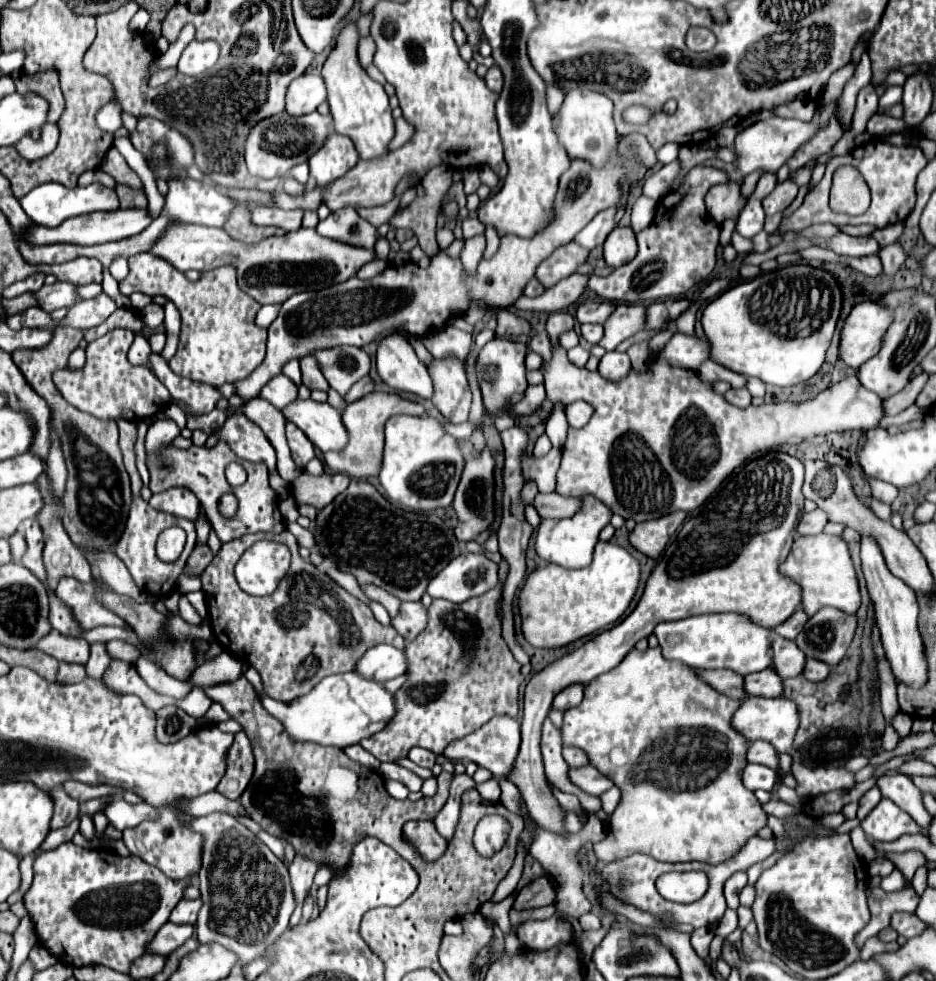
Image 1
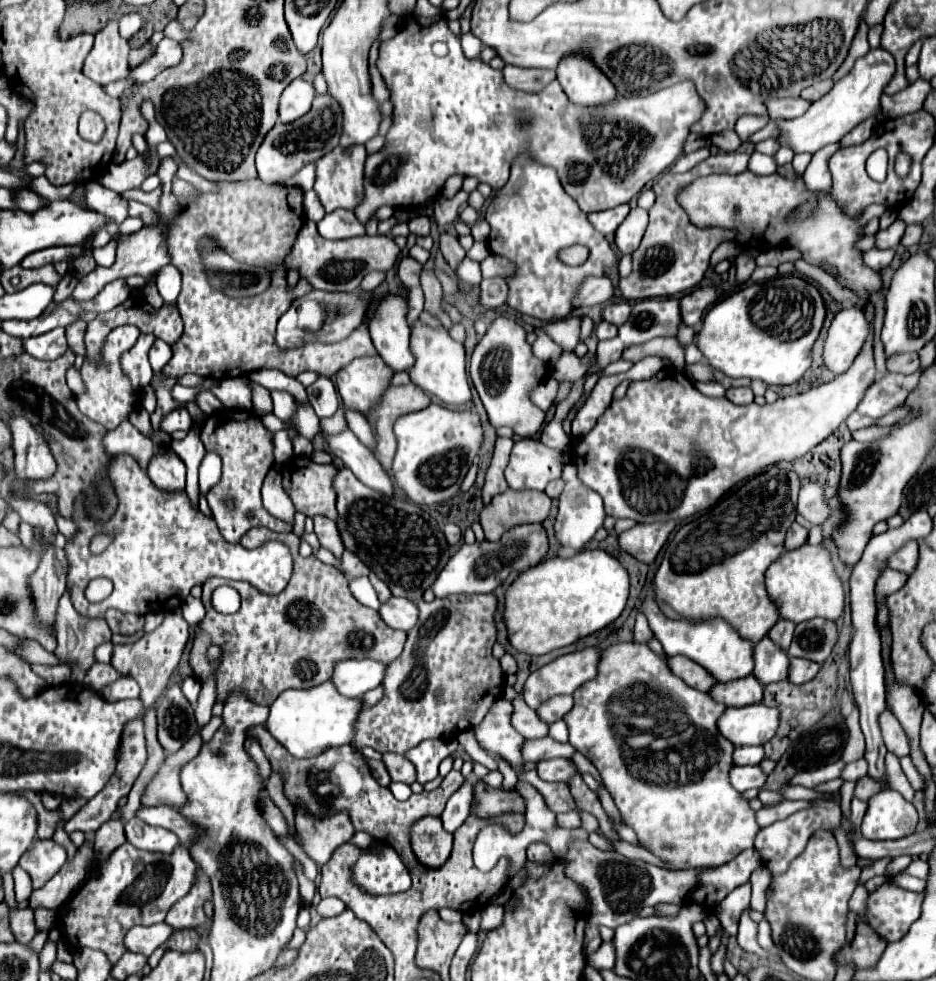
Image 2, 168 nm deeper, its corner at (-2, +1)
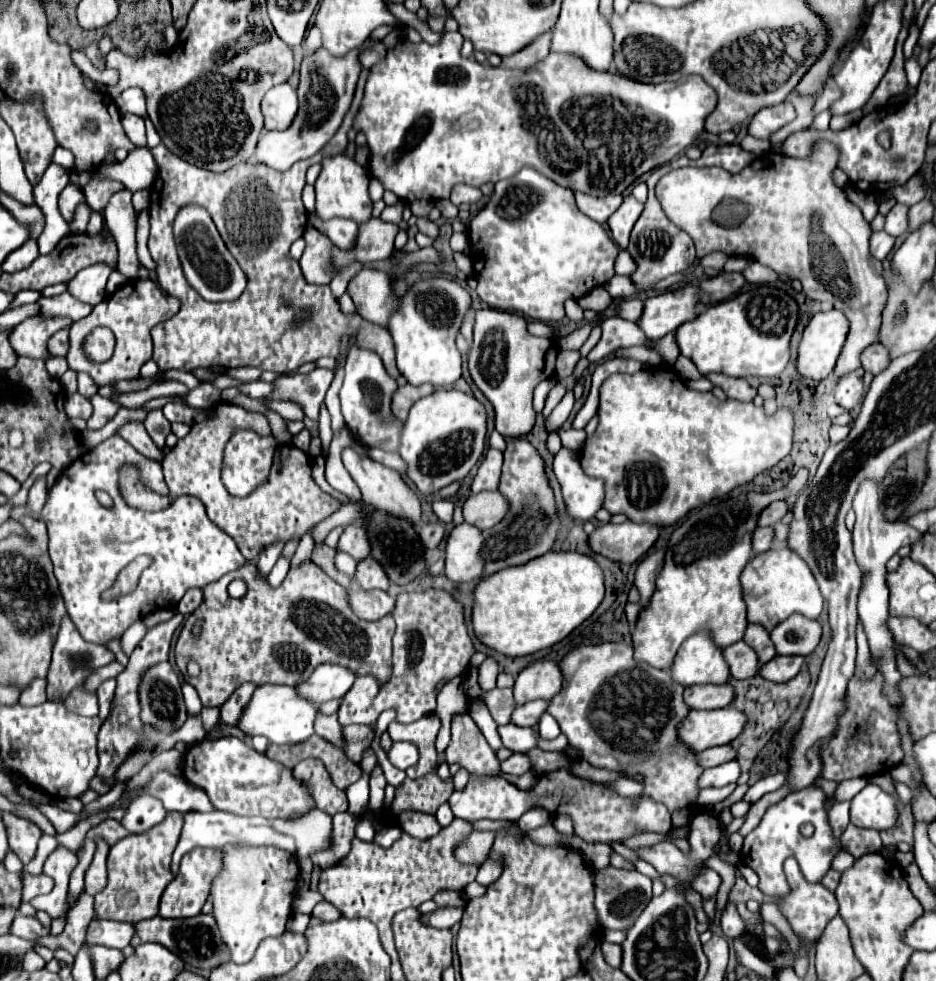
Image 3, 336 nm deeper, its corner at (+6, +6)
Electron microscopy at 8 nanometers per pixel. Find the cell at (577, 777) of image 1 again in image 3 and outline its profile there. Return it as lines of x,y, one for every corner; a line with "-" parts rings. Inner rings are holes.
513,753
509,759
501,761
501,771
503,773
509,773
509,775
521,775
525,771
531,769
531,763
525,755
519,755
519,753

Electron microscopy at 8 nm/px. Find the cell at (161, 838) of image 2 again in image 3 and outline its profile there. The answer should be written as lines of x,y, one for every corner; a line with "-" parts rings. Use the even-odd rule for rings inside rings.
141,795
131,803
127,817
123,819
123,827
129,829
131,833
143,833
151,825
157,825
159,821
163,821
165,813
167,811
165,811
163,803
159,803
155,797

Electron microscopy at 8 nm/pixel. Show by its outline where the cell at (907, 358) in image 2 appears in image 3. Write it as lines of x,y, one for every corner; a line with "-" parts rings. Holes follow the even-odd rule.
871,343
863,353
861,353
861,367
873,375
881,373
889,365
887,351
879,343

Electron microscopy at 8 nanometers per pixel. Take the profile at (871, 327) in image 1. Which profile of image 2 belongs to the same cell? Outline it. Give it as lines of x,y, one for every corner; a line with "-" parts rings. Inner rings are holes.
857,306
843,308
831,322
827,338
825,338
825,366
835,372
843,374
849,370
853,360
861,354
867,338
871,332
871,322
867,320
865,312

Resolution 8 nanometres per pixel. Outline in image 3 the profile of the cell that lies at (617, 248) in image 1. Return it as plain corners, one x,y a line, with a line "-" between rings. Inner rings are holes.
625,195
619,209
609,217
609,229
611,229
613,241
621,249
627,249
629,233
631,233
635,221
639,219
641,211
643,211
643,203
639,203
633,195

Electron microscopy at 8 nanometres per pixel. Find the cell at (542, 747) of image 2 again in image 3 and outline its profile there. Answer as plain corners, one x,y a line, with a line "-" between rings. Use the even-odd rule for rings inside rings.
501,725
497,727
499,735
501,735
501,741
507,749
511,749
513,753
523,753
531,747
535,747
537,739
535,739
535,733
529,729
529,727
517,727
517,725

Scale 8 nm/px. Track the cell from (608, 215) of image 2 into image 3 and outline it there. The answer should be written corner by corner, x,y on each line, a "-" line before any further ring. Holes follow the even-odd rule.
575,191
575,201
577,207
597,223
605,225
607,219
615,213
615,209
621,205
623,197
621,195
607,195
607,197
593,197
581,191

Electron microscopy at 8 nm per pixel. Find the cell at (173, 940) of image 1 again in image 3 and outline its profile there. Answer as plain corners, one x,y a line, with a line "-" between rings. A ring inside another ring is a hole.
93,919
87,927
85,943
113,947
113,949
125,949
131,943
133,935
135,935
133,925
127,925
123,921

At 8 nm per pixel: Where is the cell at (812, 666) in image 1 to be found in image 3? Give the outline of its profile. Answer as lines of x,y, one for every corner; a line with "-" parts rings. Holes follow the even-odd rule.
775,655
767,665
759,669
759,675
771,683
785,683
801,671
803,657
797,655

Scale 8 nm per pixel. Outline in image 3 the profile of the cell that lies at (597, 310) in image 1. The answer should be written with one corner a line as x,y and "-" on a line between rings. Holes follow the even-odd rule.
631,297
631,299
623,299
621,305
617,307
617,315
627,319
627,321
639,321
639,317
643,315
643,299
641,297

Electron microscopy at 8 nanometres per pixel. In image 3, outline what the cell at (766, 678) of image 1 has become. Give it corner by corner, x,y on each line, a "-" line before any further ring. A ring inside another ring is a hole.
723,683
723,685
693,685
687,687
683,693
685,705
689,709
723,709
731,703
733,689

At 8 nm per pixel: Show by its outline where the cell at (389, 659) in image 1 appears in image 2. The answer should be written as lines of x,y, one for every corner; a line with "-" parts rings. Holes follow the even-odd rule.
343,660
335,666
335,674
331,680
335,680
335,686
339,686
341,694
357,698
363,696
367,690
377,688
385,678
385,670
387,664
379,660

